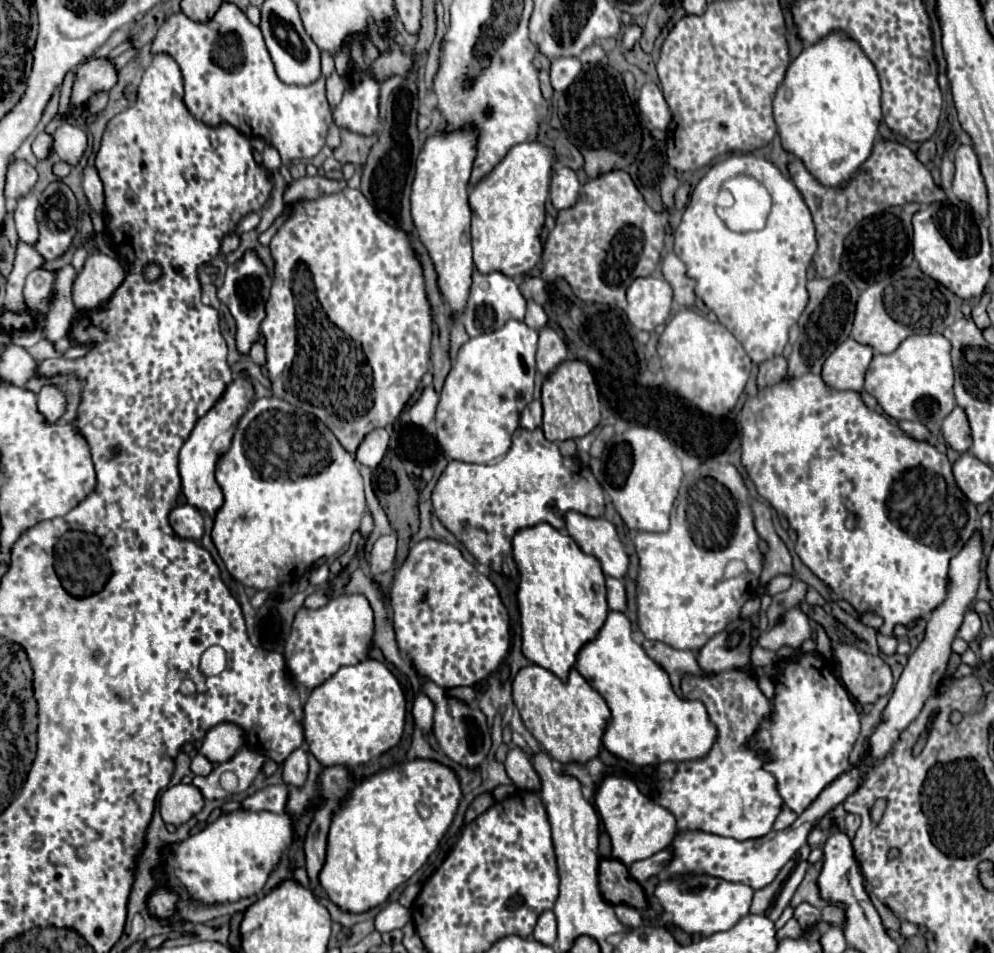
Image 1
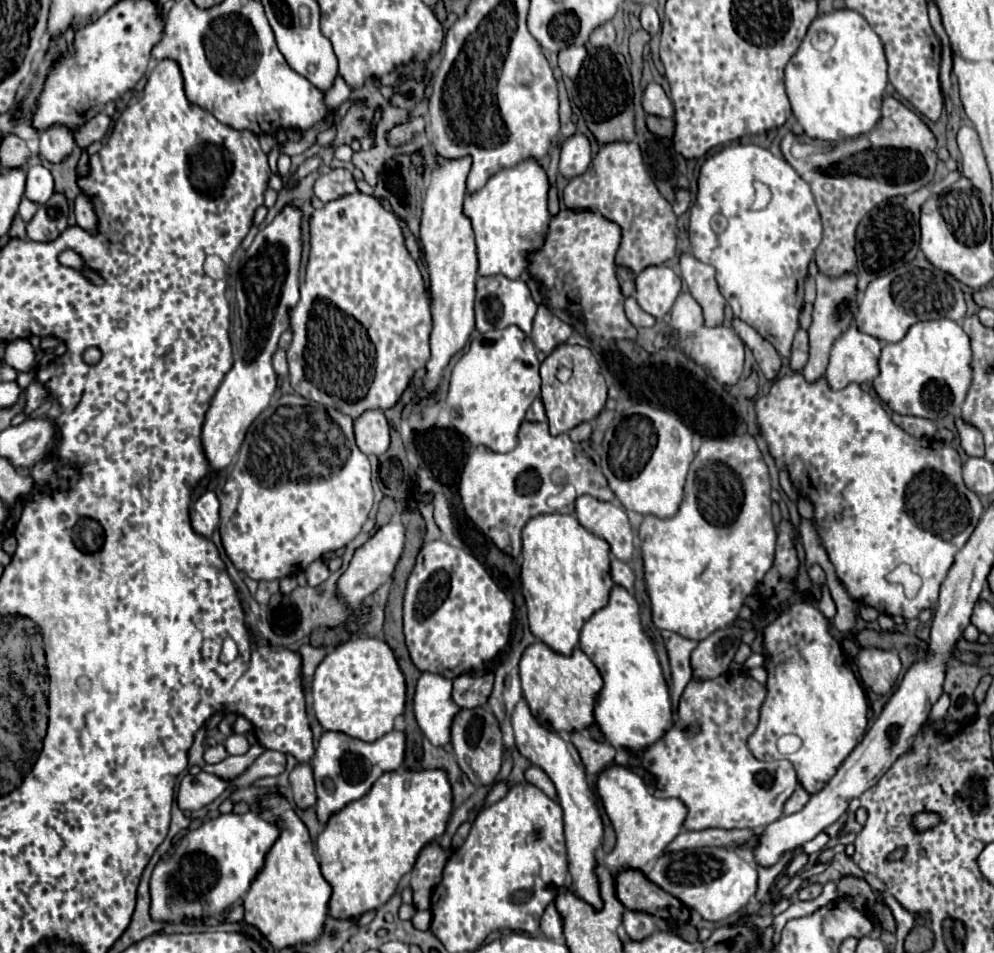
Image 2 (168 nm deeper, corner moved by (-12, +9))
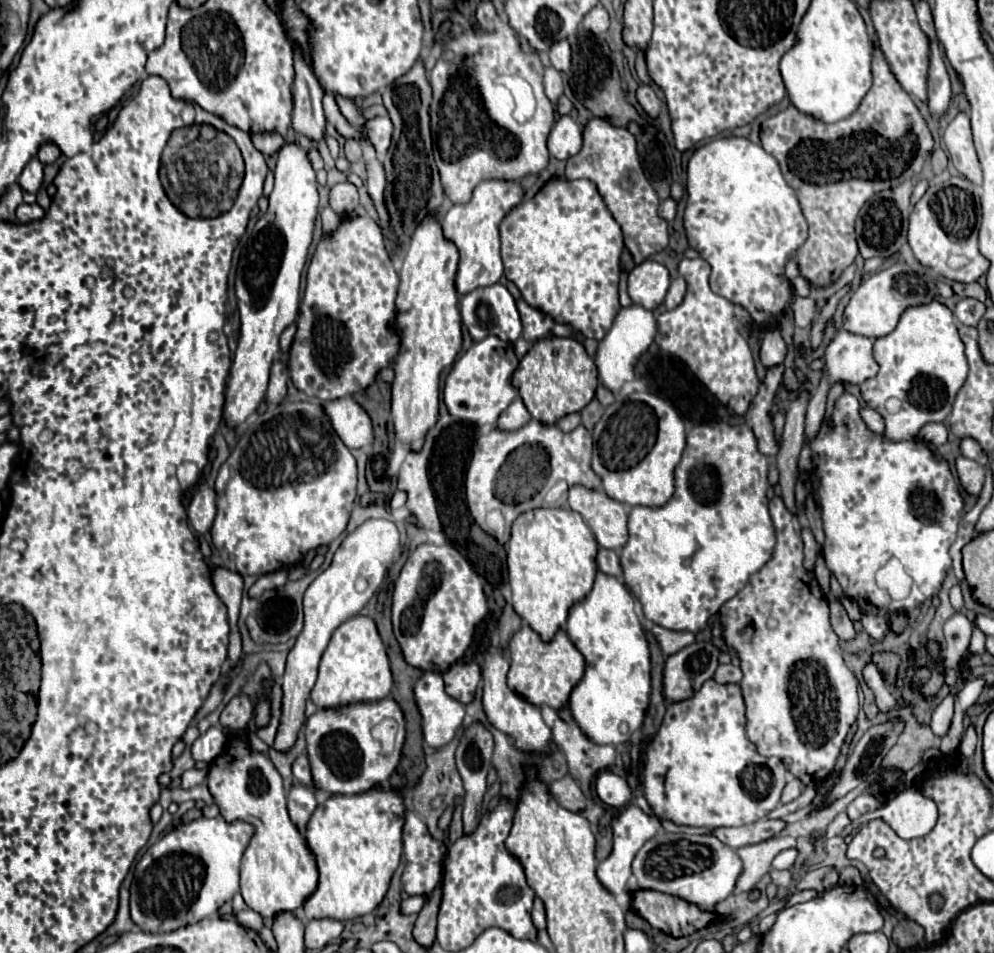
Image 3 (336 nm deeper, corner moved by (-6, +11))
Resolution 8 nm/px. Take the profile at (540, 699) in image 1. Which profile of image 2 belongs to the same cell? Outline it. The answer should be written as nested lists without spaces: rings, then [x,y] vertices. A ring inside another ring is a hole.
[[[544,643],[530,645],[520,659],[520,681],[524,689],[524,699],[538,719],[540,725],[546,725],[550,731],[580,731],[594,725],[594,707],[596,697],[604,687],[604,681],[596,665],[576,647],[576,651],[566,657]]]

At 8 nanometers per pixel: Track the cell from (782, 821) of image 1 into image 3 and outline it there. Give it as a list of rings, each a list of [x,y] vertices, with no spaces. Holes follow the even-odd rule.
[[[790,777],[786,787],[784,787],[784,793],[782,793],[782,803],[790,803],[794,801],[796,797],[800,797],[800,793],[804,791],[804,783],[796,777]]]

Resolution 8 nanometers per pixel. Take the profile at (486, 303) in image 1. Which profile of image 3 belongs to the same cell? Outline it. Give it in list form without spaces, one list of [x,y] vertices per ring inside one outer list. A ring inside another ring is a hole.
[[[494,283],[490,287],[480,287],[464,295],[460,313],[462,313],[462,323],[466,325],[474,341],[482,341],[488,335],[496,335],[502,341],[516,341],[522,333],[522,323],[520,323],[520,315],[518,315],[514,297],[500,283]]]

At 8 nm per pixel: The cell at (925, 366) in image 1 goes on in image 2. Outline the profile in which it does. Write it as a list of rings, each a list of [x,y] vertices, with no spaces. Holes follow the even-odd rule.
[[[938,319],[938,321],[920,321],[914,323],[906,337],[898,343],[886,343],[882,347],[880,355],[880,375],[874,379],[874,389],[878,397],[894,411],[900,415],[916,415],[916,417],[926,417],[926,419],[936,419],[942,421],[946,415],[958,415],[966,397],[966,391],[972,381],[972,371],[970,371],[970,339],[964,333],[964,329],[950,321],[950,319]]]

